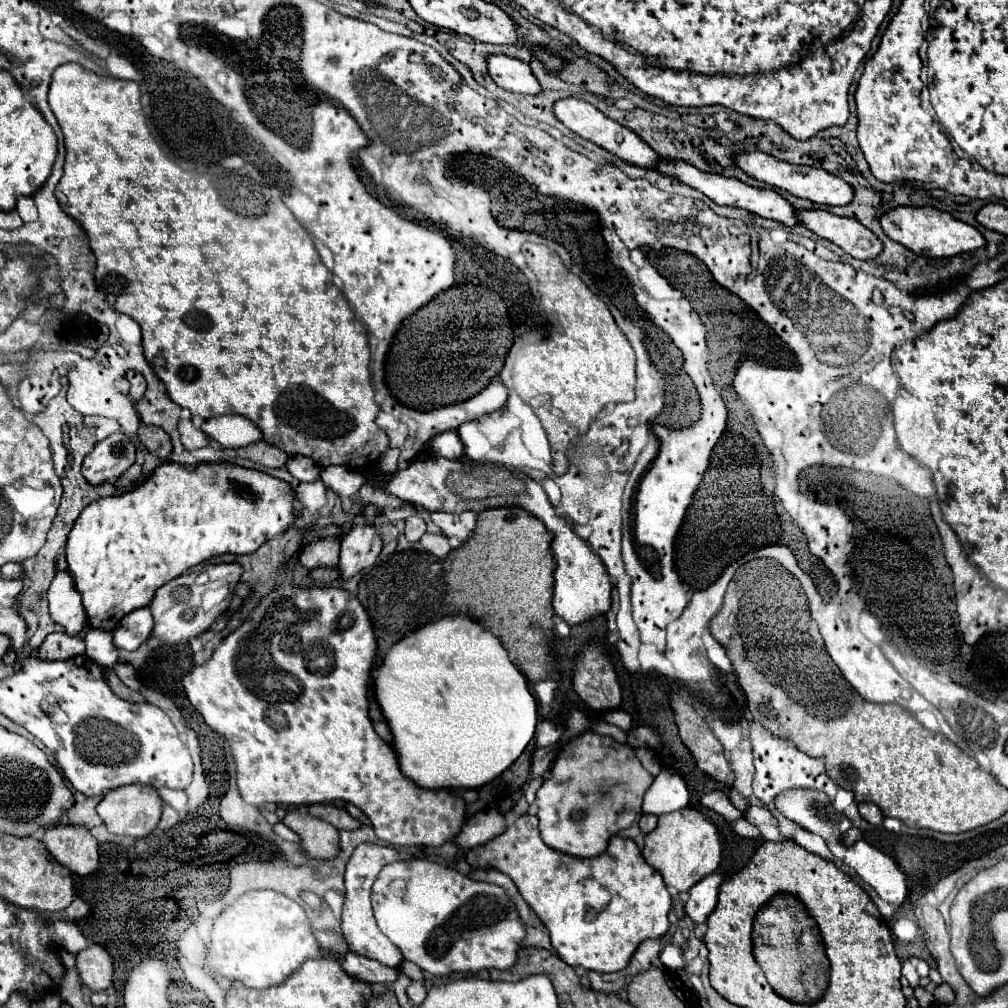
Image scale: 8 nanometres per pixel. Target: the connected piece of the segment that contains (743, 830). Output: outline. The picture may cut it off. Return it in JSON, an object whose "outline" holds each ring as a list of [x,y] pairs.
{"outline":[[[740,817],[740,819],[734,821],[734,823],[730,823],[730,827],[732,827],[732,831],[734,831],[736,835],[742,835],[742,837],[746,837],[746,839],[754,839],[754,841],[760,841],[760,839],[762,839],[760,831],[758,831],[754,825],[750,825],[744,817]]]}

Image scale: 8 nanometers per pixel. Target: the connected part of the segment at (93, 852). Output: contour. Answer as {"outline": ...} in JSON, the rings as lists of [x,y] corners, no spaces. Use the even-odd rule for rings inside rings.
{"outline":[[[56,825],[46,829],[42,843],[50,855],[76,875],[90,875],[100,861],[98,843],[86,827]]]}

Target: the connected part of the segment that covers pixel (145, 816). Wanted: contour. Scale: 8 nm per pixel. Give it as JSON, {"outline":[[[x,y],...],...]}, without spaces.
{"outline":[[[124,785],[120,789],[108,791],[96,807],[104,825],[114,835],[130,835],[130,837],[146,837],[152,833],[162,815],[162,799],[156,789],[148,789],[148,785]]]}

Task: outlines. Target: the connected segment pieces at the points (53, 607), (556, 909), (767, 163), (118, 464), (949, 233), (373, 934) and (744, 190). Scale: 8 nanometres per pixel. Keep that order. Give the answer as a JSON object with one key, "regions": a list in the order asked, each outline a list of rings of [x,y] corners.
{"regions":[[[[58,571],[48,587],[48,609],[54,623],[62,625],[68,633],[80,633],[84,627],[86,613],[80,601],[80,593],[74,587],[70,571]]],[[[522,815],[516,819],[514,825],[510,825],[492,841],[470,849],[466,853],[466,861],[472,861],[472,865],[480,869],[492,867],[514,881],[524,901],[546,925],[556,955],[570,967],[584,967],[598,973],[620,971],[628,965],[632,953],[644,939],[662,937],[668,931],[668,911],[672,905],[670,893],[666,891],[662,875],[642,859],[640,849],[632,839],[612,837],[608,849],[602,855],[592,859],[580,859],[550,849],[540,839],[538,817]]],[[[754,151],[754,153],[742,153],[740,157],[736,157],[736,165],[748,173],[750,177],[764,181],[768,185],[774,185],[778,189],[784,189],[796,197],[802,199],[810,199],[814,203],[820,205],[848,205],[854,197],[854,189],[852,185],[848,185],[842,177],[832,175],[820,167],[808,167],[808,165],[792,165],[786,161],[778,161],[776,157],[762,153],[762,151]]],[[[112,433],[98,441],[94,449],[84,457],[82,475],[88,483],[98,485],[104,481],[116,481],[134,463],[134,443],[124,433]]],[[[896,207],[890,213],[886,213],[880,219],[880,223],[890,239],[902,243],[910,251],[916,251],[924,257],[954,257],[960,253],[970,253],[980,247],[986,247],[986,239],[980,235],[978,229],[934,207]]],[[[362,843],[356,847],[354,855],[350,857],[348,865],[346,865],[346,877],[344,877],[344,883],[346,883],[346,901],[344,901],[344,907],[342,907],[342,935],[348,943],[348,947],[364,957],[370,957],[386,967],[392,967],[396,969],[404,957],[402,953],[386,939],[386,935],[382,935],[382,931],[378,929],[376,921],[374,921],[374,915],[372,915],[372,905],[370,905],[370,895],[372,895],[372,885],[378,877],[378,873],[382,871],[384,865],[388,863],[394,863],[394,861],[400,861],[400,859],[408,859],[408,855],[402,855],[398,853],[396,849],[392,847],[384,847],[384,845],[374,845],[374,843]]],[[[664,159],[662,165],[656,167],[656,171],[668,175],[668,177],[676,177],[678,181],[698,189],[700,193],[704,193],[706,197],[710,197],[716,205],[732,205],[732,207],[740,207],[740,209],[746,209],[750,213],[756,213],[760,217],[766,217],[766,219],[772,219],[772,221],[778,221],[782,225],[800,225],[800,217],[796,213],[796,207],[784,199],[780,193],[772,191],[772,189],[758,189],[758,187],[750,187],[746,183],[742,183],[740,179],[732,179],[732,177],[724,177],[724,175],[716,175],[716,173],[704,173],[704,171],[698,171],[696,167],[684,163],[684,161],[668,161]]]]}

